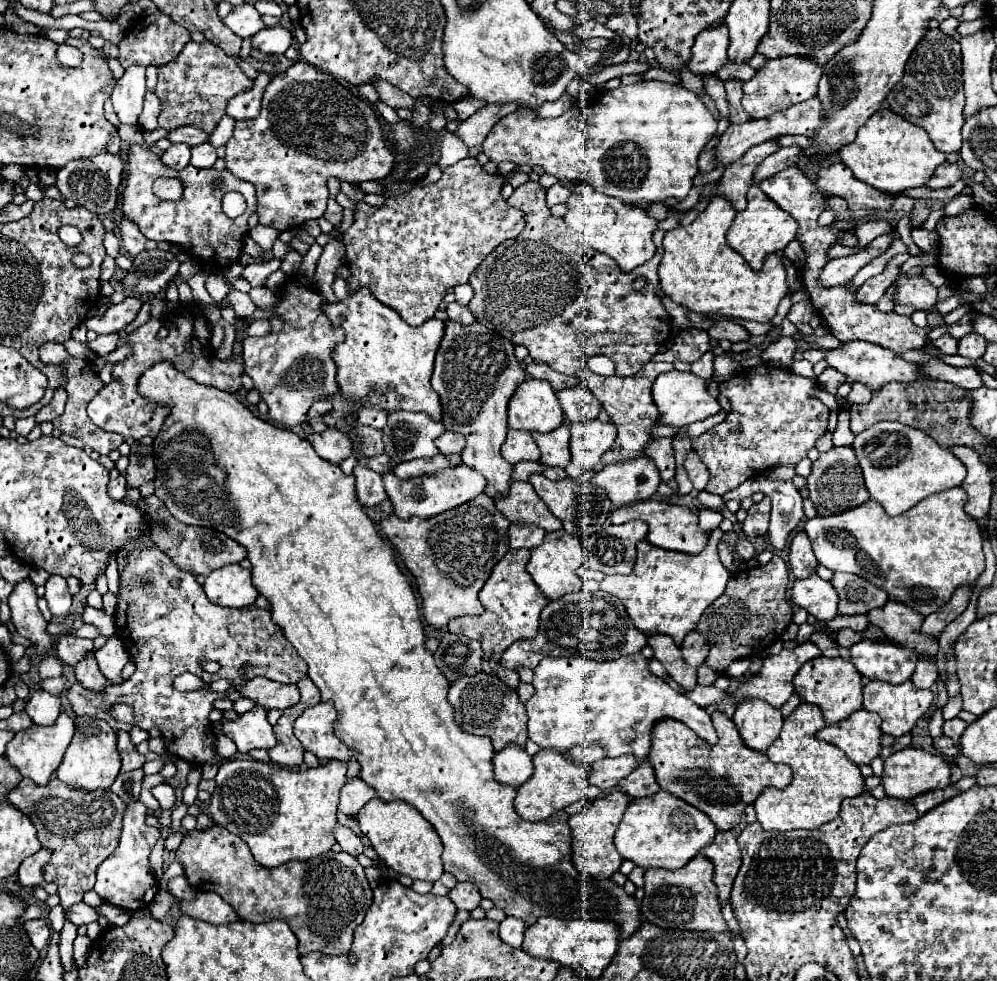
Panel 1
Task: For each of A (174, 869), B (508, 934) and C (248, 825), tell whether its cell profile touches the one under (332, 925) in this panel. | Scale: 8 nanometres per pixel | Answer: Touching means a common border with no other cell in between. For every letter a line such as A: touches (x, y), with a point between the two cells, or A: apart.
A: touches (182, 866)
B: apart
C: touches (254, 857)

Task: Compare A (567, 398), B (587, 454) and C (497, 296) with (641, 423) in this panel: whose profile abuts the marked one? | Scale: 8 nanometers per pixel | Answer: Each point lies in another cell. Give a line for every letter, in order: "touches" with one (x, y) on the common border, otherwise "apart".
A: touches (592, 394)
B: touches (614, 439)
C: touches (632, 375)

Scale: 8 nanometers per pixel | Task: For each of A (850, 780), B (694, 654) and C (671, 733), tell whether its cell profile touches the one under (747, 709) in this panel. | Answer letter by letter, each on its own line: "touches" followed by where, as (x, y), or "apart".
A: touches (776, 737)
B: apart
C: touches (742, 739)

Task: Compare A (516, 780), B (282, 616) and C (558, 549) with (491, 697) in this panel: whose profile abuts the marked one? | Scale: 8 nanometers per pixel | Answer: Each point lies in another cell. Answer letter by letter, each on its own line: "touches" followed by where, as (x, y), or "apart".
A: touches (509, 744)
B: touches (462, 728)
C: apart

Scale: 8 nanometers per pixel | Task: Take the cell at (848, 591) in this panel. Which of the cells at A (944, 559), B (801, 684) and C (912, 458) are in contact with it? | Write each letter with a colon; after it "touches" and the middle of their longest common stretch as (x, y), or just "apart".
A: touches (866, 580)
B: apart
C: apart

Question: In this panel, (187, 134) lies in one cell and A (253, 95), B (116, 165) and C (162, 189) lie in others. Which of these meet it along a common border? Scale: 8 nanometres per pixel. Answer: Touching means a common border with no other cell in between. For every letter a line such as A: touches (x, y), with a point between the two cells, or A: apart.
A: apart
B: apart
C: apart

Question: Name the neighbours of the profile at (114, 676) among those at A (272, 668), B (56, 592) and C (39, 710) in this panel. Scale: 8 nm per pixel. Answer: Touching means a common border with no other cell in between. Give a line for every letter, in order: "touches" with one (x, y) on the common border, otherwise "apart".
A: touches (123, 645)
B: apart
C: apart

